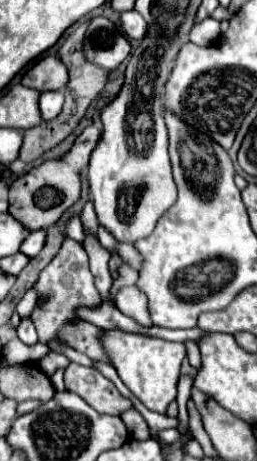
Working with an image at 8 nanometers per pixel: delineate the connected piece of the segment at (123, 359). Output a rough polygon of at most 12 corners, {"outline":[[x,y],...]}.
{"outline":[[100,329],[100,345],[132,395],[166,413],[182,343]]}

